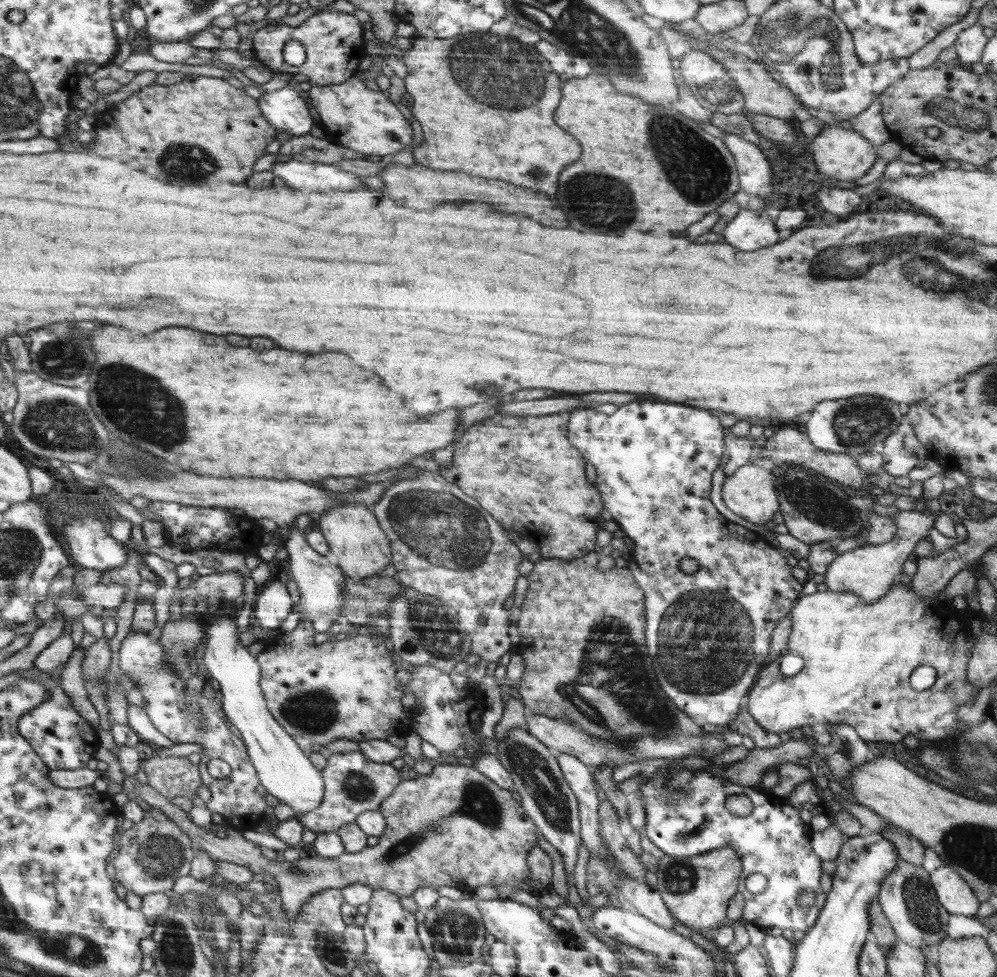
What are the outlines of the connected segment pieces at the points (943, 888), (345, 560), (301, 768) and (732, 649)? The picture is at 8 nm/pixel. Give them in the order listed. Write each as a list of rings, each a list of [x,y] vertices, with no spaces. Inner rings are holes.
[[[948,865],[933,870],[930,873],[931,882],[939,893],[940,904],[952,914],[975,916],[981,901],[975,895],[974,889]]]
[[[344,501],[340,505],[328,507],[317,519],[319,531],[328,543],[329,552],[338,558],[337,566],[343,570],[344,575],[354,580],[366,579],[378,574],[392,562],[390,540],[368,505],[358,501]]]
[[[221,609],[220,612],[214,612],[208,620],[208,647],[204,657],[208,667],[207,676],[221,684],[225,712],[229,714],[230,721],[238,728],[244,744],[247,745],[248,756],[252,758],[260,784],[268,793],[278,798],[279,802],[290,806],[294,818],[298,819],[300,814],[312,813],[323,804],[326,781],[323,780],[323,773],[308,759],[308,754],[299,748],[298,742],[267,709],[266,698],[259,684],[262,670],[256,664],[256,655],[250,654],[246,646],[240,644],[240,634],[236,636],[238,630],[232,619],[234,616],[231,611]]]
[[[636,400],[625,405],[620,405],[613,414],[605,414],[590,409],[576,409],[571,414],[571,424],[568,424],[568,436],[576,448],[580,449],[584,458],[596,469],[595,486],[600,491],[600,496],[604,497],[604,507],[610,512],[612,519],[618,523],[619,534],[626,537],[632,547],[632,575],[639,583],[639,587],[646,594],[647,606],[647,648],[652,660],[652,669],[656,668],[656,677],[659,680],[661,689],[667,694],[667,697],[675,702],[688,718],[702,718],[707,723],[707,727],[714,729],[715,726],[724,726],[732,723],[740,712],[740,702],[748,694],[748,690],[754,684],[754,674],[761,672],[764,660],[767,660],[768,653],[771,650],[772,634],[776,622],[790,613],[790,608],[794,602],[802,596],[802,584],[792,578],[790,566],[786,558],[776,550],[776,547],[768,546],[768,542],[762,542],[760,535],[756,531],[750,532],[742,526],[734,523],[734,526],[728,526],[730,522],[718,514],[718,510],[710,502],[710,480],[712,472],[716,470],[720,462],[720,454],[724,452],[724,436],[727,429],[722,426],[717,415],[708,409],[696,408],[692,405],[685,405],[676,402],[666,402],[664,400]],[[684,557],[694,558],[700,564],[700,568],[694,574],[684,574],[680,570],[680,561]]]

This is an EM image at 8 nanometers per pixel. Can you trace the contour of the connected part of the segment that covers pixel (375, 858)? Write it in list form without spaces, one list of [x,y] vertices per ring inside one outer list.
[[[444,758],[444,764],[436,765],[433,767],[432,772],[429,775],[411,775],[408,780],[400,782],[399,786],[395,788],[393,794],[388,796],[387,800],[384,800],[384,804],[379,809],[379,812],[384,816],[387,827],[384,834],[379,836],[378,844],[376,844],[376,846],[367,847],[364,851],[360,852],[344,852],[344,854],[340,854],[340,856],[334,858],[308,856],[300,858],[294,863],[286,860],[283,862],[269,860],[261,854],[260,845],[257,845],[254,841],[246,839],[246,837],[242,838],[242,836],[240,836],[240,838],[221,838],[220,836],[216,836],[216,834],[212,833],[212,831],[208,831],[206,828],[202,828],[202,826],[194,824],[194,822],[191,820],[190,814],[186,812],[186,810],[182,810],[180,806],[176,806],[170,797],[167,797],[164,793],[156,790],[156,788],[152,787],[152,785],[149,783],[140,783],[134,776],[125,777],[124,791],[127,793],[138,792],[138,794],[140,794],[140,798],[144,800],[144,802],[148,803],[149,807],[154,808],[155,810],[159,810],[163,814],[165,813],[168,817],[171,818],[171,820],[174,820],[192,837],[194,845],[204,846],[204,850],[206,850],[207,853],[210,853],[214,858],[222,858],[222,860],[228,860],[228,862],[246,866],[248,869],[254,871],[257,876],[262,876],[262,874],[270,874],[270,876],[276,879],[279,884],[279,892],[282,898],[284,912],[286,912],[288,916],[288,924],[294,924],[294,922],[296,922],[296,916],[298,916],[299,909],[303,908],[303,905],[307,902],[310,896],[326,889],[342,889],[350,884],[356,883],[368,885],[372,887],[373,890],[384,889],[398,895],[399,897],[411,897],[414,891],[418,891],[419,888],[425,886],[429,886],[438,890],[440,886],[448,886],[449,883],[450,886],[454,886],[454,888],[458,888],[458,890],[464,890],[464,886],[472,890],[472,888],[476,888],[477,886],[497,887],[501,884],[512,885],[512,887],[520,887],[523,890],[532,890],[532,888],[528,886],[528,875],[530,875],[528,854],[530,854],[532,848],[535,848],[536,844],[538,844],[538,840],[536,840],[536,838],[538,838],[536,822],[532,822],[532,818],[526,816],[527,812],[524,812],[525,809],[523,806],[520,806],[520,804],[518,804],[518,802],[516,802],[516,800],[510,796],[510,790],[500,787],[500,785],[497,785],[495,781],[487,776],[484,776],[484,773],[478,772],[474,767],[460,765],[459,763],[451,764],[449,759],[446,761],[446,758]]]

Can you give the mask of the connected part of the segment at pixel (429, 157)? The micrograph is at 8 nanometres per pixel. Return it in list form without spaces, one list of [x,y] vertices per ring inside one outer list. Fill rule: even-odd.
[[[472,31],[468,32],[468,35],[446,39],[414,37],[412,47],[402,51],[402,56],[407,66],[407,76],[403,78],[404,84],[408,94],[414,98],[412,112],[424,130],[422,144],[414,147],[413,150],[415,164],[432,168],[432,170],[466,172],[470,176],[498,178],[498,180],[506,180],[512,184],[520,184],[520,186],[544,192],[550,198],[556,198],[556,184],[558,184],[560,172],[568,164],[580,158],[582,148],[572,134],[564,132],[554,122],[554,110],[562,98],[560,94],[562,80],[552,70],[551,61],[546,60],[535,49],[535,45],[521,43],[511,35]],[[540,76],[542,78],[546,76],[544,96],[538,94],[540,90],[534,88],[532,84],[534,82],[532,78],[540,78]],[[492,106],[522,108],[522,112],[504,112]]]

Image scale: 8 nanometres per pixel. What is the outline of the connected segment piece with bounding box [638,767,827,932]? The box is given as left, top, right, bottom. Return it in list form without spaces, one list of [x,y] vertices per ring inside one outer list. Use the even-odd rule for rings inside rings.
[[[684,768],[676,769],[661,787],[670,788],[670,793],[658,795],[658,776],[643,780],[639,791],[645,802],[644,835],[652,844],[668,856],[688,858],[719,850],[724,846],[734,848],[743,861],[742,879],[757,872],[768,879],[766,890],[752,894],[739,883],[739,893],[744,897],[741,920],[752,922],[766,930],[778,927],[782,930],[802,930],[812,928],[826,903],[826,893],[820,886],[823,861],[811,847],[814,830],[802,821],[800,814],[788,803],[777,803],[771,794],[765,794],[753,787],[740,786],[728,780],[720,780],[716,772],[706,770],[685,773]],[[732,794],[744,794],[751,801],[753,810],[749,816],[736,816],[725,808],[726,798]],[[810,890],[814,903],[810,907],[798,905],[798,896]]]

